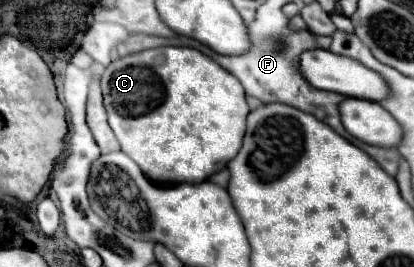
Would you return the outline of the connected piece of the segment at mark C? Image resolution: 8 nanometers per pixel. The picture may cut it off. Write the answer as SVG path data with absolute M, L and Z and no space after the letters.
M165 46L127 54L105 68L101 88L109 126L117 136L121 150L129 154L129 158L141 166L143 174L157 184L203 182L213 172L225 168L241 148L245 116L249 114L243 86L233 78L233 74L217 66L213 58L195 48Z

